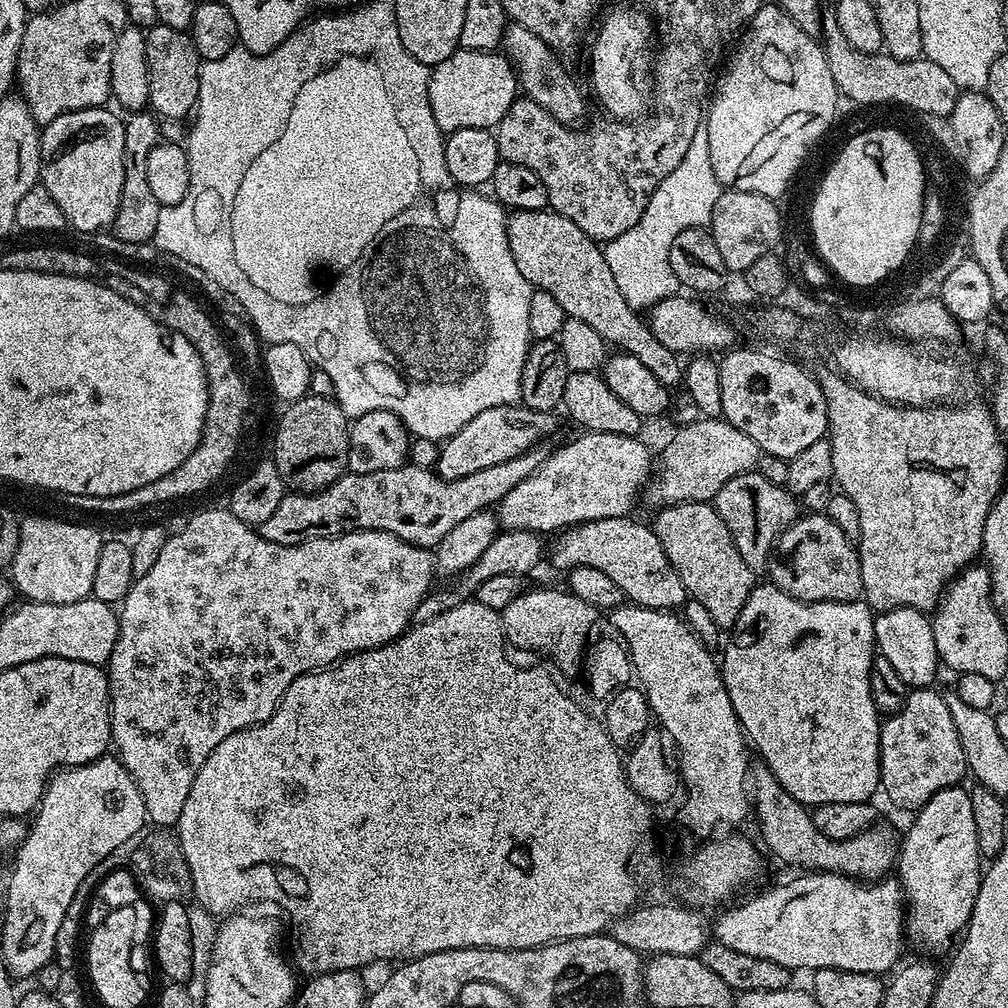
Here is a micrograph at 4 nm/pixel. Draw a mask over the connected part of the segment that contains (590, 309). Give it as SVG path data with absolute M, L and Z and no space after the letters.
M551 210L513 211L508 216L508 245L518 270L522 270L522 278L526 278L533 289L551 294L558 306L562 306L565 317L586 322L586 326L602 334L605 345L612 347L613 344L613 349L638 358L638 362L649 367L654 378L658 378L665 388L675 389L675 384L679 385L683 381L681 357L666 350L666 346L654 338L641 313L631 308L622 296L622 291L618 290L604 257L603 247L589 238L581 228L574 226L570 218Z

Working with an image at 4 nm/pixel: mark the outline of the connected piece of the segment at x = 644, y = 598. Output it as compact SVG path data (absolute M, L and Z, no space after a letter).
M628 516L602 518L563 529L558 536L560 541L550 548L553 566L563 570L594 566L594 570L602 570L606 578L611 578L614 586L621 588L633 605L661 610L679 609L686 599L682 578L678 578L674 566L670 566L655 531L649 525L647 528L632 519Z

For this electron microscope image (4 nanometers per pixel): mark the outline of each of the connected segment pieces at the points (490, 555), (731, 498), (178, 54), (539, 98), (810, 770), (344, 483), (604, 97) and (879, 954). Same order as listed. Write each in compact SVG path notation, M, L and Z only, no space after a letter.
M507 530L497 531L496 537L490 542L490 546L486 546L486 550L482 550L482 554L478 558L478 562L474 562L474 566L470 566L465 572L458 576L449 576L441 579L441 584L429 587L423 596L415 601L414 607L411 609L410 616L416 624L425 624L430 622L430 618L438 618L438 614L446 614L446 610L454 610L454 606L462 606L466 600L471 600L476 595L478 586L482 586L482 582L494 578L494 574L514 574L515 576L527 577L528 572L532 572L540 564L540 559L545 559L546 544L542 541L541 533L527 532L527 530Z
M758 470L743 472L718 490L714 501L717 514L726 522L726 530L730 530L730 538L734 538L734 546L738 546L738 554L754 570L760 570L767 565L773 548L780 538L781 532L791 526L798 518L797 497L793 496L787 488L766 482Z
M156 24L147 29L145 38L146 62L149 68L149 98L151 111L157 117L165 116L168 120L180 120L183 116L191 117L196 111L198 102L198 78L200 77L201 59L191 35L182 30L170 30L170 26Z
M511 21L504 31L501 49L517 71L517 81L527 99L538 103L562 125L575 129L585 125L587 120L585 120L584 96L567 68L560 64L555 57L557 56L555 51L548 44L542 42L533 31L526 29L526 26Z
M771 582L757 583L753 587L750 598L746 598L746 606L742 606L742 614L738 614L736 623L730 629L730 635L723 645L722 671L726 694L730 694L730 702L734 706L734 714L743 728L745 737L751 747L760 751L759 759L778 778L780 785L795 800L805 806L815 806L826 802L868 802L880 788L880 725L881 713L874 706L874 698L870 692L870 670L872 658L877 655L874 638L874 622L876 616L863 599L855 600L823 600L808 602L786 594Z
M537 446L531 448L528 452L523 452L518 458L510 458L510 462L502 462L498 466L486 466L486 470L478 470L475 474L470 474L466 478L458 478L457 480L444 480L442 477L436 475L431 468L419 468L410 462L405 464L402 468L395 468L394 470L382 470L378 474L358 474L357 472L348 472L345 475L339 476L334 483L328 488L323 488L320 492L293 492L289 491L282 498L278 504L278 508L274 514L271 515L266 522L258 527L260 536L264 540L269 540L275 544L301 544L307 540L314 538L322 538L323 536L341 536L343 532L351 532L359 529L365 532L366 530L378 530L379 532L389 532L398 538L402 538L406 542L410 542L419 548L426 548L429 550L435 549L438 542L442 542L442 538L446 538L446 534L450 534L450 530L454 530L454 526L458 526L458 522L463 522L464 519L470 518L470 514L478 514L479 512L491 509L493 506L499 505L506 494L510 494L510 490L514 490L514 486L518 486L518 482L522 482L522 478L530 478L530 474L534 474L538 470L538 466L542 466L542 462L548 456L549 449L544 446Z
M639 7L610 8L603 13L604 21L602 16L599 21L600 29L592 40L592 92L600 99L600 104L608 111L605 113L609 117L621 122L632 122L645 115L644 92L636 77L640 68L636 65L635 56L647 54L648 43L651 40L653 43L654 40L654 24L649 15Z
M808 870L796 874L789 884L760 892L753 900L737 908L727 908L716 921L711 921L710 936L715 943L730 946L730 950L739 950L742 954L751 954L754 958L770 958L770 962L778 962L778 966L786 966L790 970L837 968L851 972L891 973L901 963L900 951L906 948L906 901L904 890L896 878L865 882L853 880L850 876L839 876L837 872Z

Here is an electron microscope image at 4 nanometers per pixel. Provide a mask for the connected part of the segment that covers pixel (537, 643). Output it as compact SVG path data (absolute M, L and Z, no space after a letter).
M536 588L521 592L506 609L506 636L520 648L533 648L536 652L549 652L559 662L570 662L576 656L576 648L580 648L589 639L588 631L596 624L598 609L582 602L582 598L572 595L567 590L559 592L556 588Z

